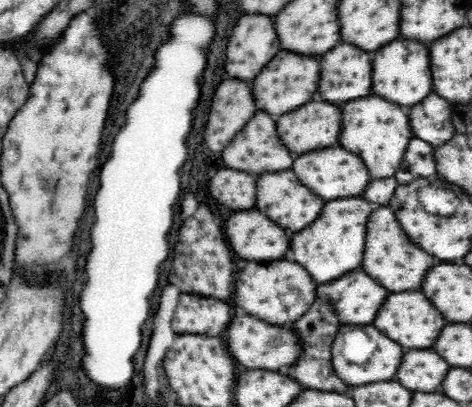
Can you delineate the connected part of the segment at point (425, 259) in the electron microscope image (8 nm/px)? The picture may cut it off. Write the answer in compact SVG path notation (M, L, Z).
M381 206L371 212L371 218L367 222L367 246L361 264L361 268L371 278L375 278L381 286L385 286L391 292L405 292L419 288L431 266L435 266L435 258L411 244L411 240L405 236L401 225L395 220L395 213L391 207Z

